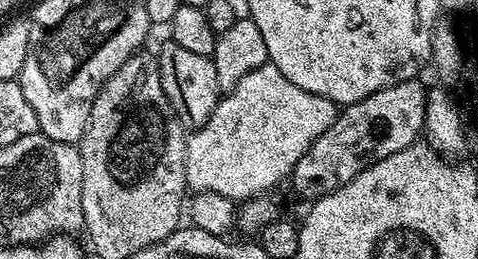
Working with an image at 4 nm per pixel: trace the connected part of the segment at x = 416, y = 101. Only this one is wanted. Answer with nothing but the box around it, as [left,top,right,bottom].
[290,78,428,202]

